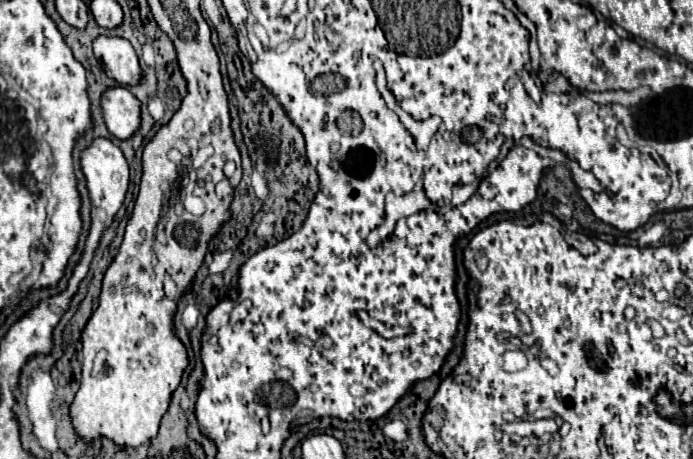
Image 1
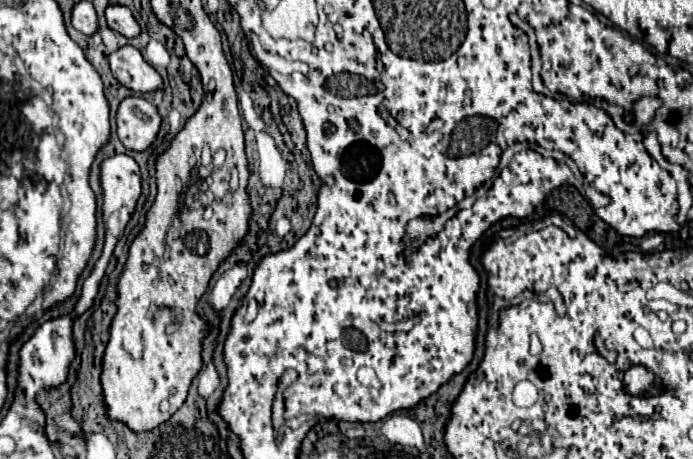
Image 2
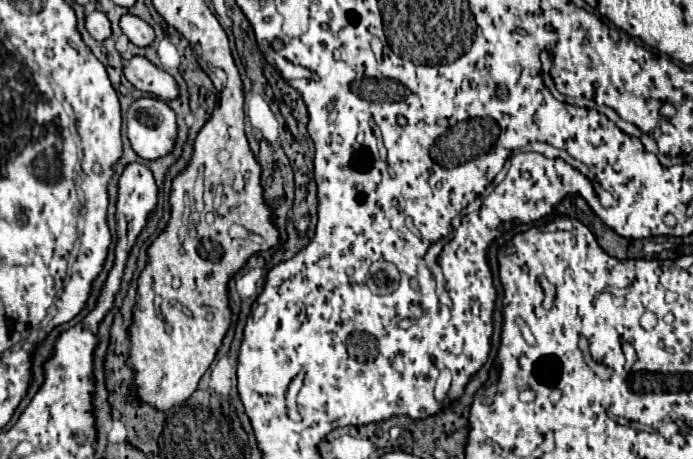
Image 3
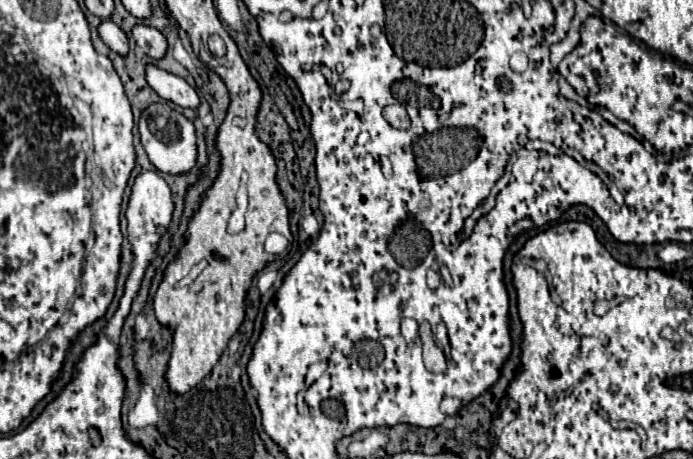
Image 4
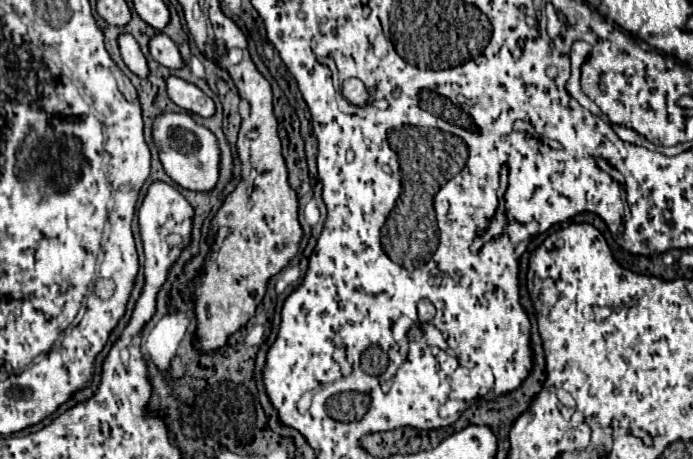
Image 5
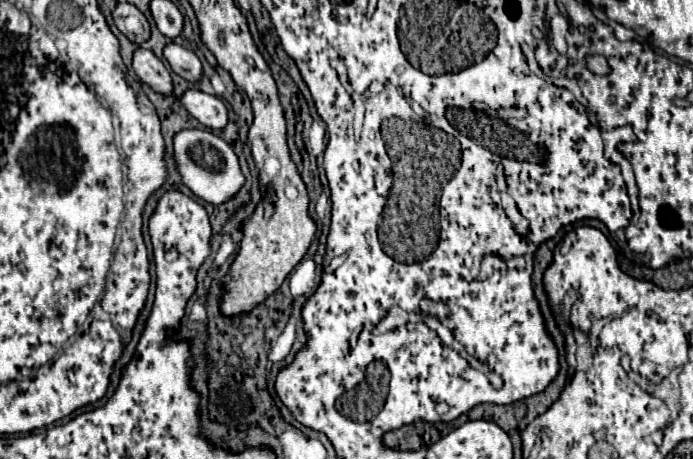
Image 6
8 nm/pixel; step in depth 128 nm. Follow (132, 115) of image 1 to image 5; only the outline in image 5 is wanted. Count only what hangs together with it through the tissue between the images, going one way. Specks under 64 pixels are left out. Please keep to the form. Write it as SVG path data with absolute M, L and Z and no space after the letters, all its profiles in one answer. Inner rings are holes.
M186 112L164 114L156 118L154 124L154 142L160 152L160 162L166 174L182 188L194 192L210 192L220 178L220 146L216 136L194 122Z

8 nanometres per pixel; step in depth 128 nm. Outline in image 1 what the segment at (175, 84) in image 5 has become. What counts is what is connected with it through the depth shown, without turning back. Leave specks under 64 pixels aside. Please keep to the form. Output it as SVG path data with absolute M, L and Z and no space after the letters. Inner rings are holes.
M100 36L94 40L94 52L104 72L120 86L136 86L144 80L138 56L126 38Z

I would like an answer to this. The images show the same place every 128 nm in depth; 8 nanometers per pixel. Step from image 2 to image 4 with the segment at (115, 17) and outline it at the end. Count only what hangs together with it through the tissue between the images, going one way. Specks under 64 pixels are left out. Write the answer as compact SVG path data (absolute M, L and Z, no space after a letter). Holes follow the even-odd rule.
M136 26L132 30L132 36L138 44L138 48L150 56L152 60L160 60L166 56L168 52L168 42L166 42L166 36L162 32L158 32L156 28L150 28L150 26Z

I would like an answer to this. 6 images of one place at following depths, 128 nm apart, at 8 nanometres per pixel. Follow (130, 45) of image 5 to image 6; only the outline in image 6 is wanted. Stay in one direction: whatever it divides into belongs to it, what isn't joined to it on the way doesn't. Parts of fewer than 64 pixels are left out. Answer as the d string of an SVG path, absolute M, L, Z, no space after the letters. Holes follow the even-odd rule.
M138 48L134 52L134 72L142 82L146 82L152 90L170 96L174 92L174 84L170 78L170 72L166 70L164 62L156 58L150 50Z

